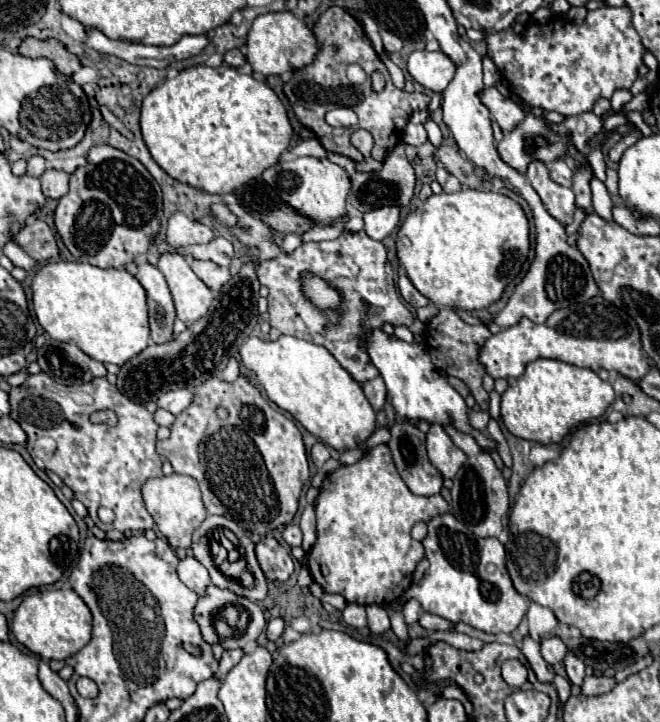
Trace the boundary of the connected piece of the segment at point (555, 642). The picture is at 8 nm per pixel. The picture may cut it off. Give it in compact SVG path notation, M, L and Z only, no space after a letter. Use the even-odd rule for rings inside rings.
M556 635L544 637L540 643L542 643L542 657L544 657L550 665L562 663L562 659L564 659L564 655L566 655L566 645L562 643L560 637L556 637Z

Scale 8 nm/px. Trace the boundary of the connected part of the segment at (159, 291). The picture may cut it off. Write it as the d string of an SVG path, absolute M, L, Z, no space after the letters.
M150 263L138 265L136 279L142 283L142 287L148 293L148 311L150 311L150 331L154 343L168 343L174 337L174 301L168 289L168 283L164 275L152 267Z

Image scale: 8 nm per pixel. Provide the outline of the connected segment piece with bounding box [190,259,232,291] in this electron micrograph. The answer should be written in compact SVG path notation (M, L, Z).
M192 259L190 263L192 271L212 289L212 291L218 291L224 283L230 281L230 271L226 267L218 267L216 263L212 261L200 261L200 259Z

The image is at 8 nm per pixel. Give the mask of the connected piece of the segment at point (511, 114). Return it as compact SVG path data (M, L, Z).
M496 87L484 89L480 99L490 109L492 119L500 125L502 131L512 131L512 127L516 127L516 123L522 123L526 117L526 111L520 105L516 105L512 99L502 97Z

